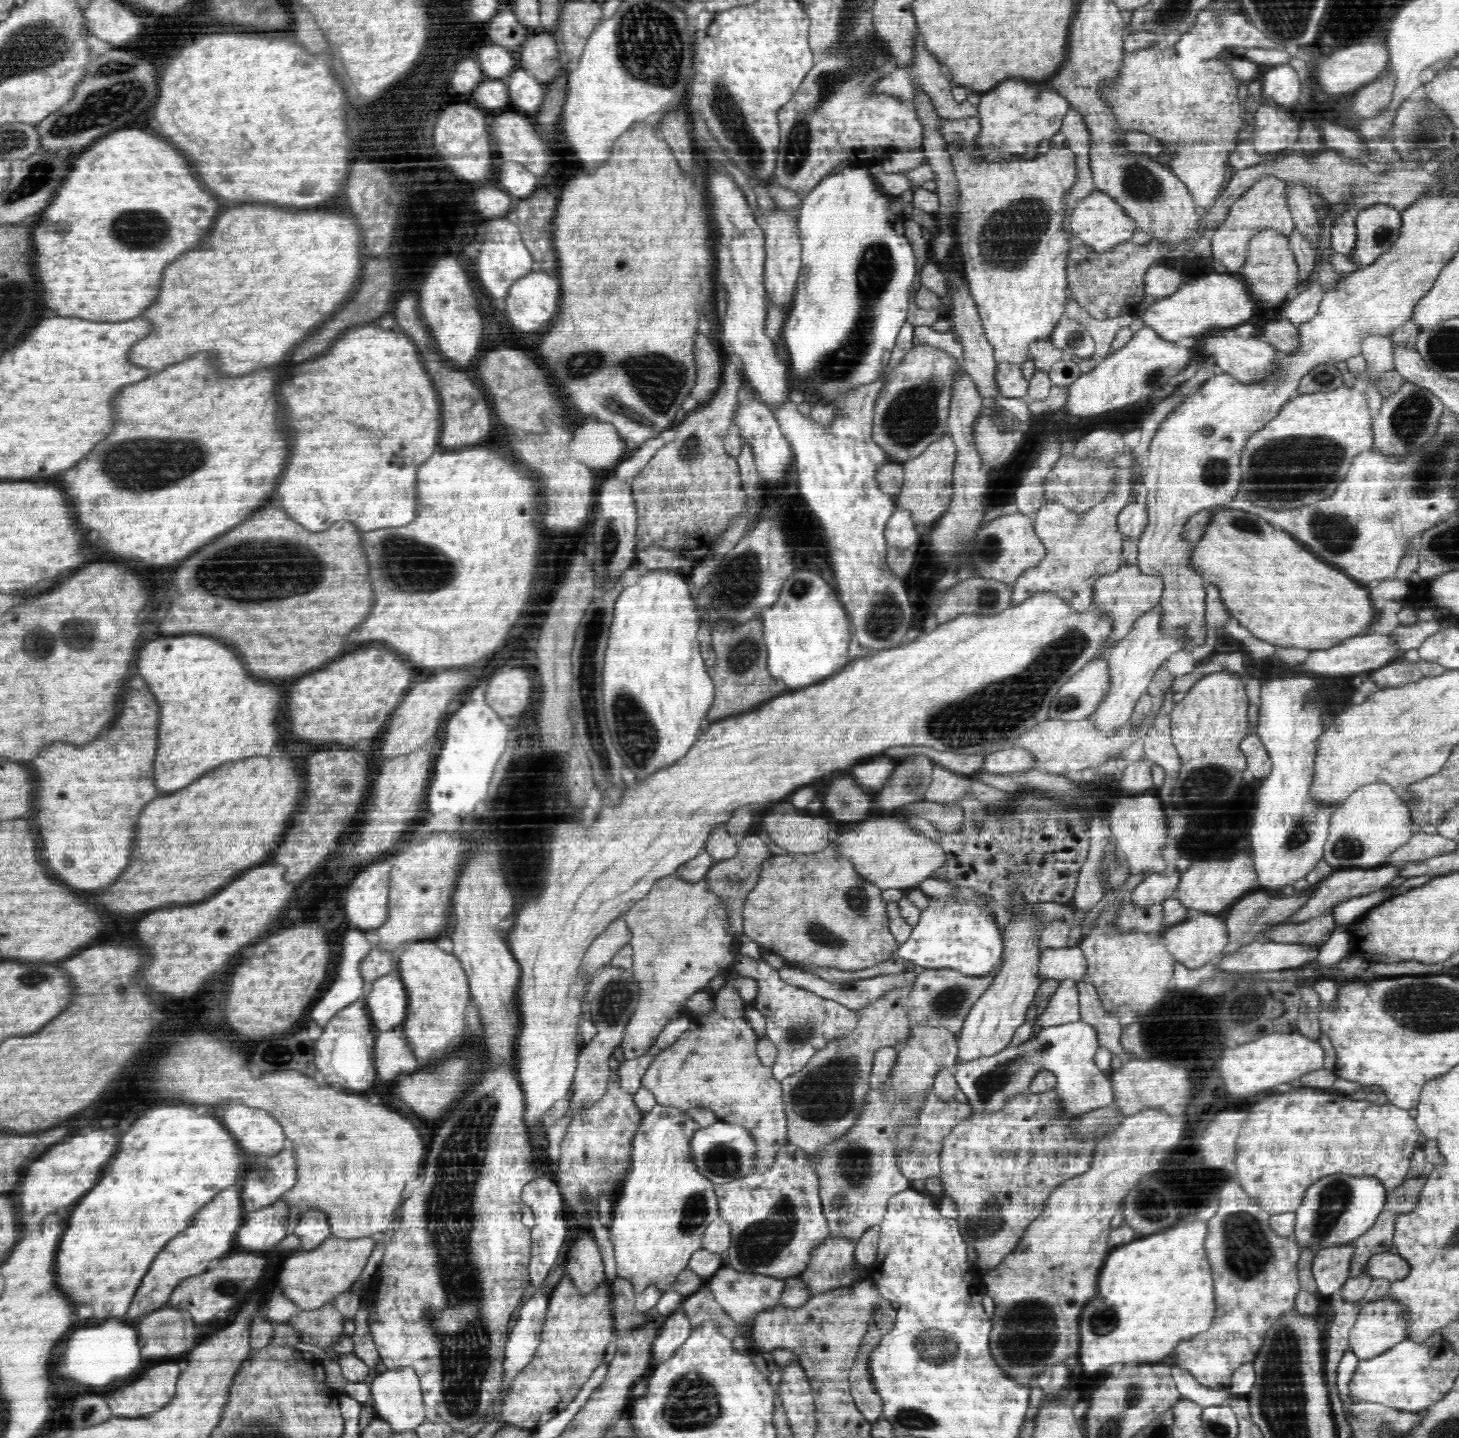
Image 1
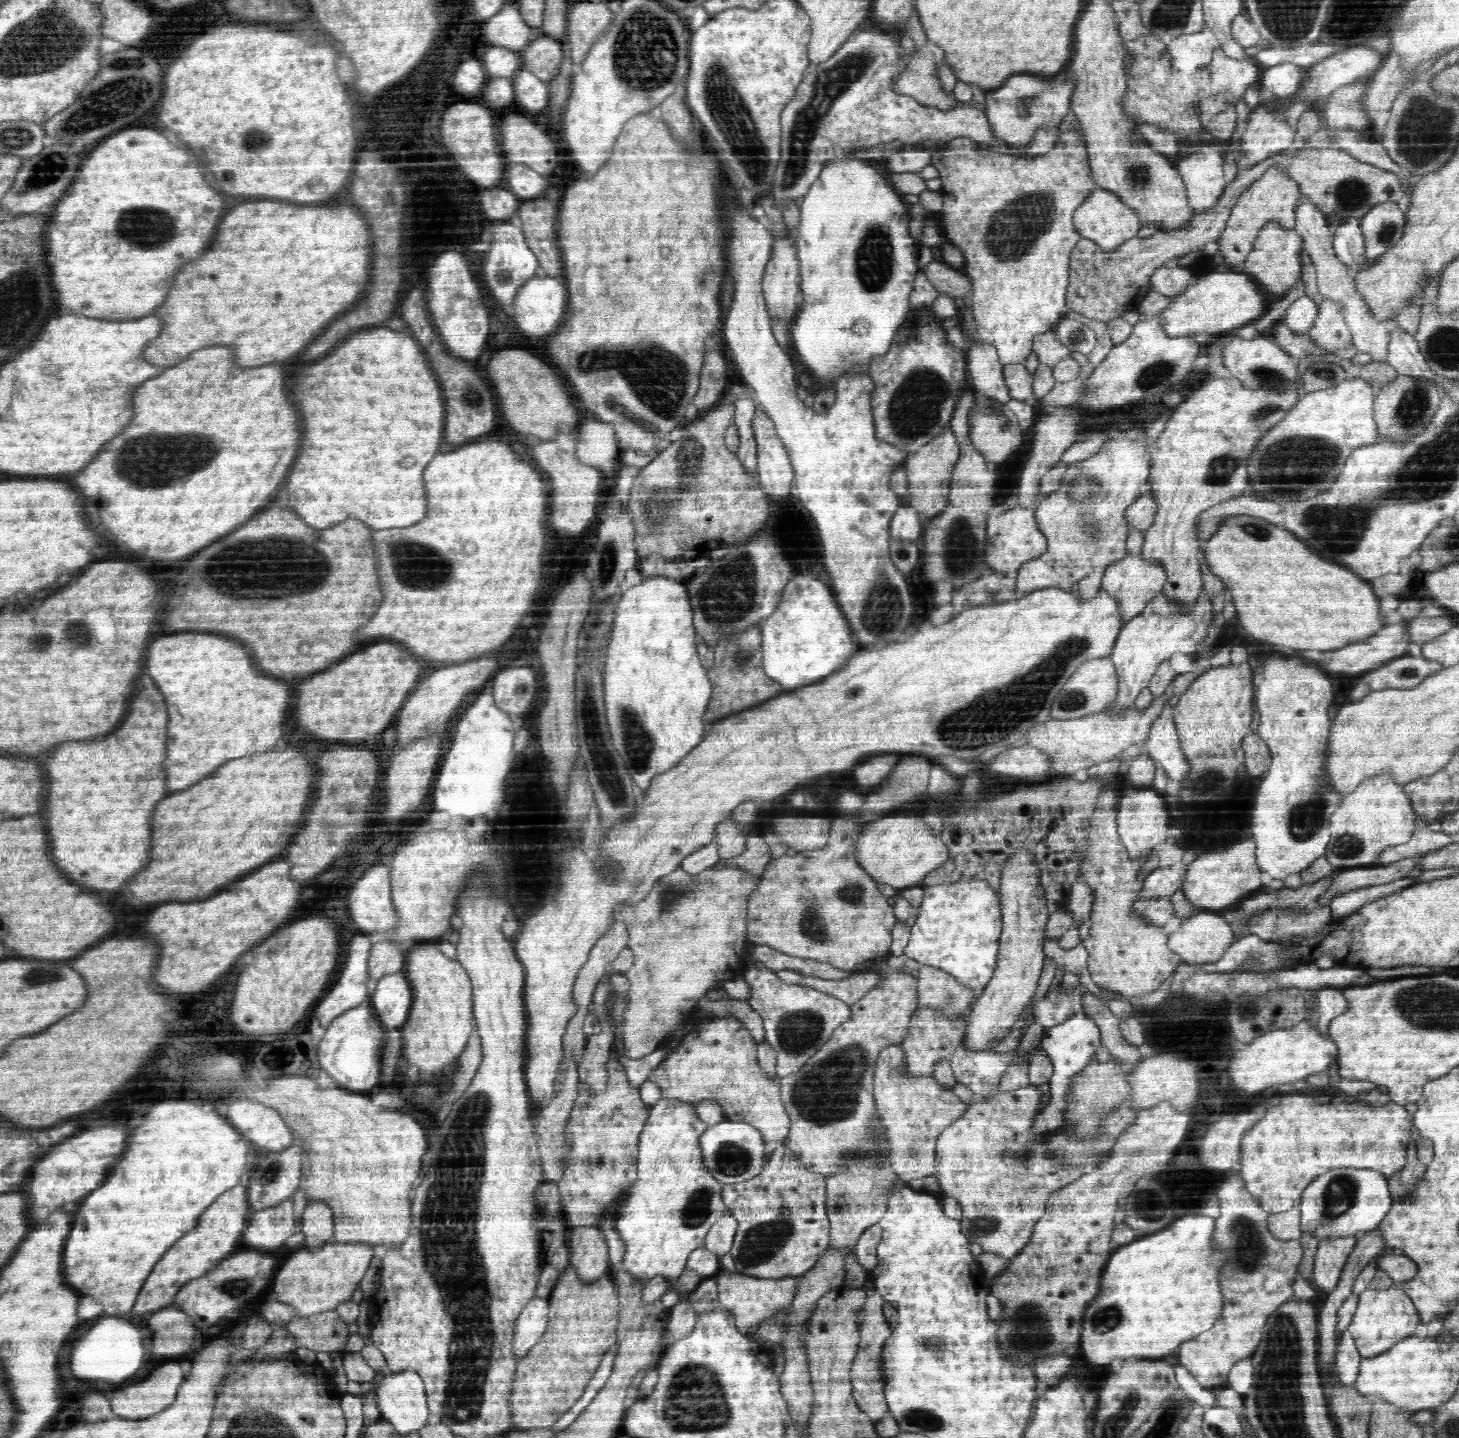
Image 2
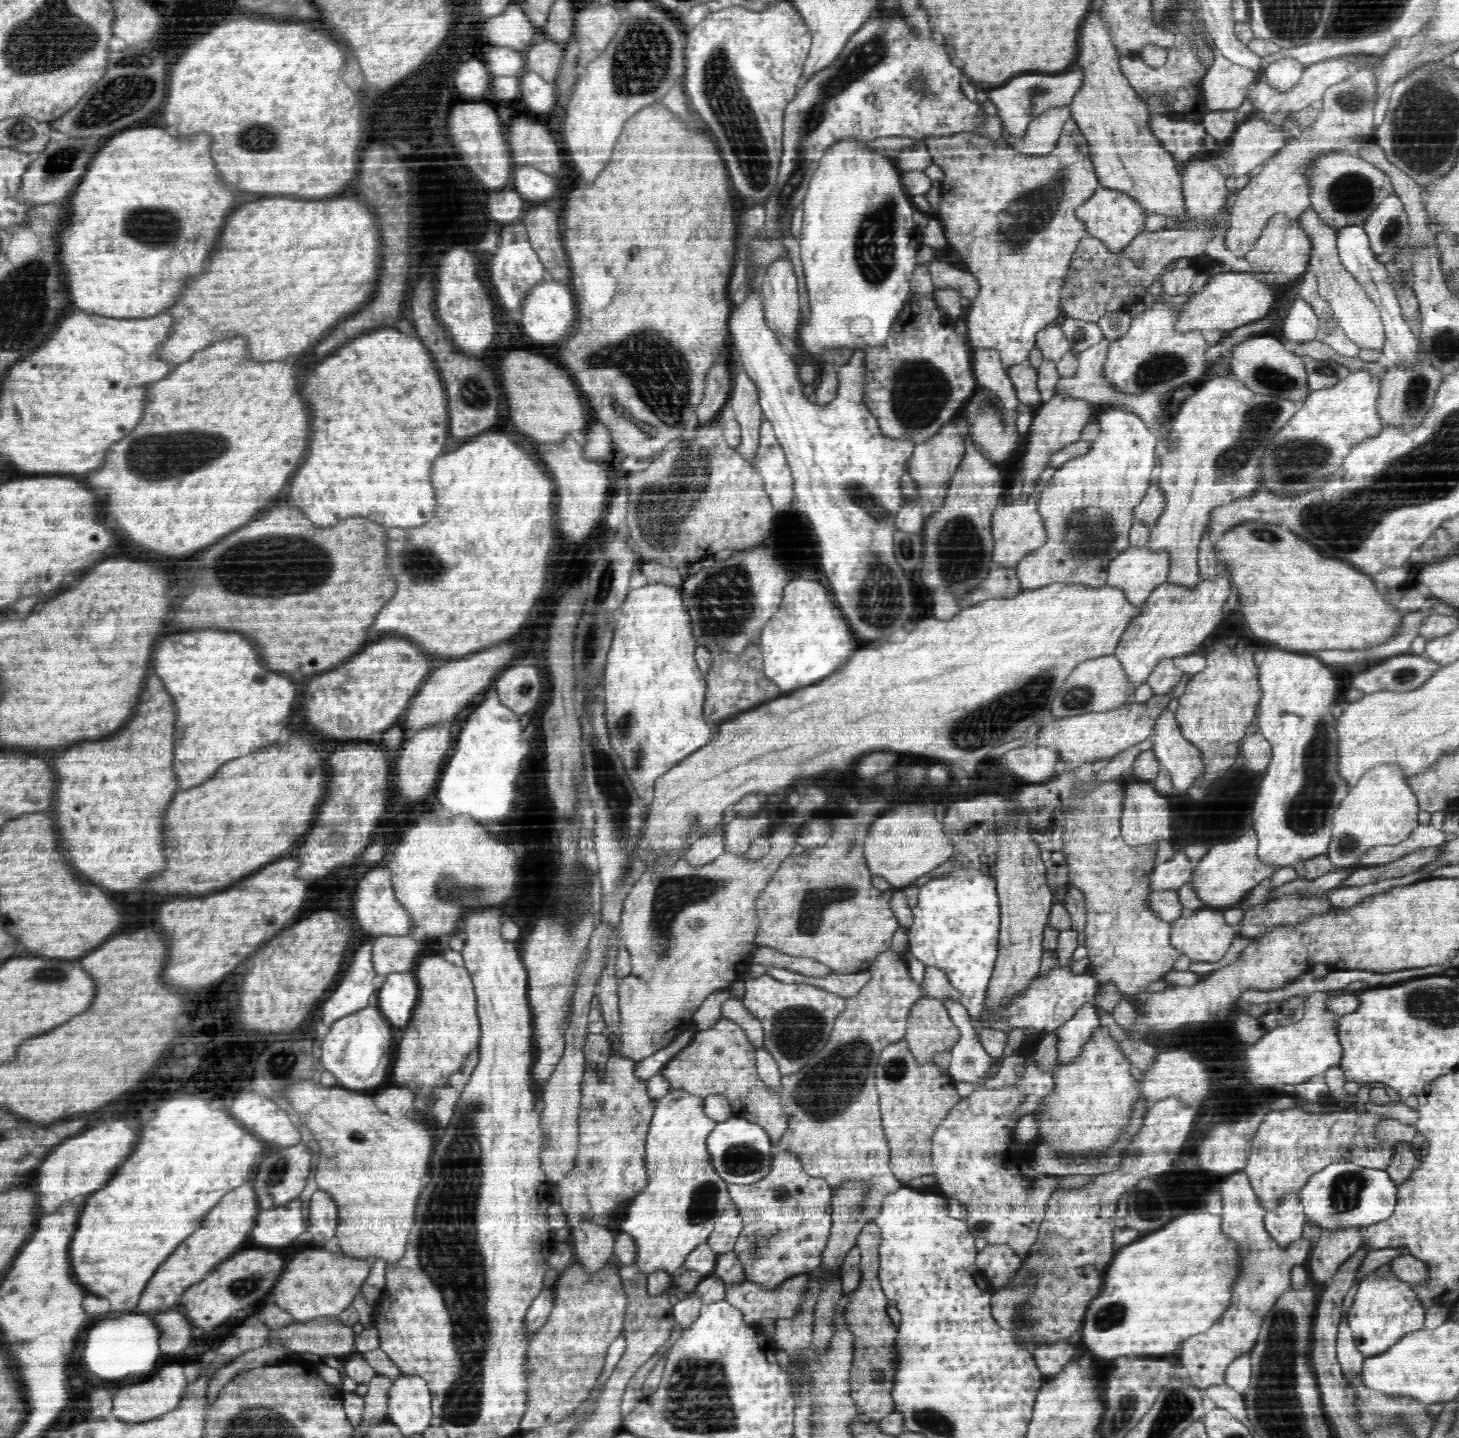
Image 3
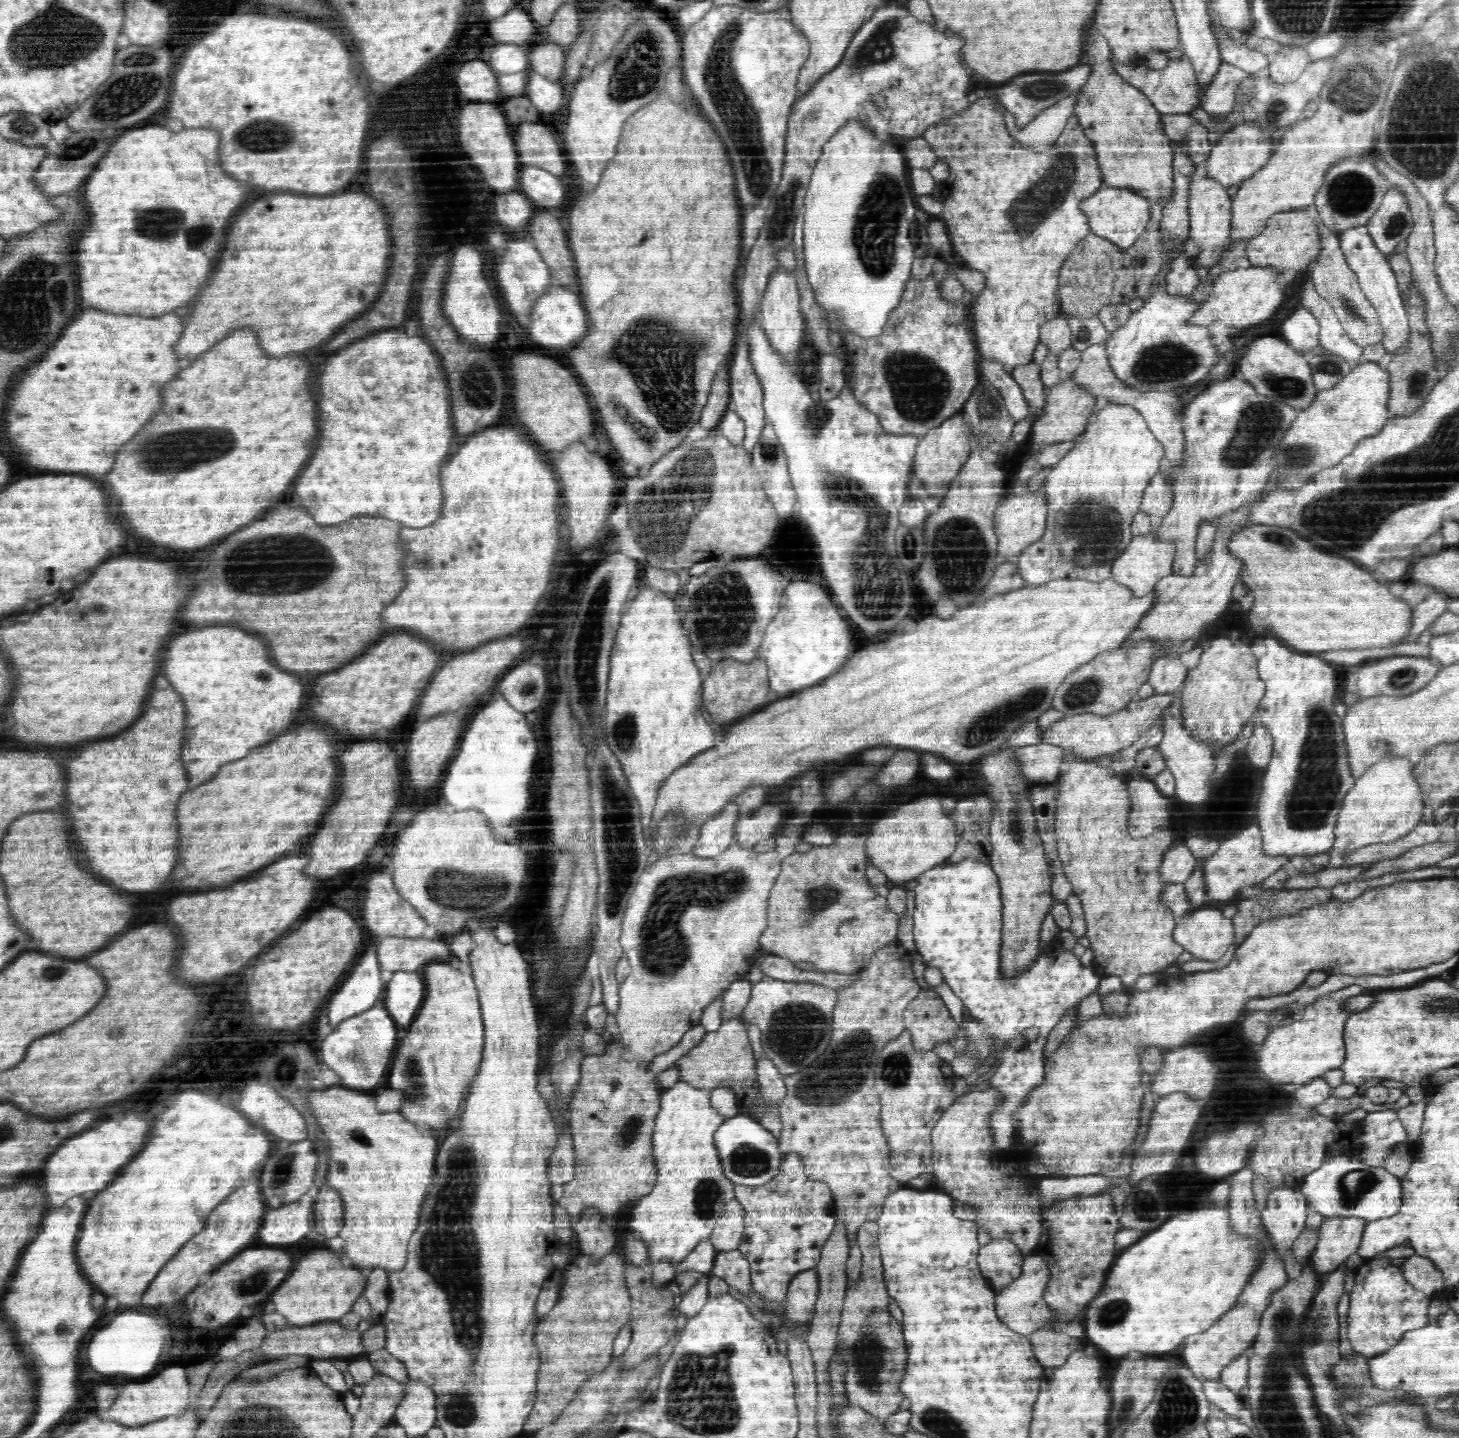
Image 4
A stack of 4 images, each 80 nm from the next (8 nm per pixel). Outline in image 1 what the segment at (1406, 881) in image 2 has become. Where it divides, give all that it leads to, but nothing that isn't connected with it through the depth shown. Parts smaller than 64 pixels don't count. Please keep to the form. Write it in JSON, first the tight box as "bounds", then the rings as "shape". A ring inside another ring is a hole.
{"bounds":[1331,888,1396,927],"shape":[[[1378,888],[1378,890],[1374,890],[1374,892],[1370,892],[1369,894],[1354,896],[1338,902],[1331,910],[1335,927],[1352,923],[1352,920],[1358,918],[1364,910],[1368,910],[1370,906],[1376,906],[1378,902],[1390,898],[1392,894],[1396,894],[1394,888],[1390,888],[1390,890],[1388,888],[1386,890]]]}

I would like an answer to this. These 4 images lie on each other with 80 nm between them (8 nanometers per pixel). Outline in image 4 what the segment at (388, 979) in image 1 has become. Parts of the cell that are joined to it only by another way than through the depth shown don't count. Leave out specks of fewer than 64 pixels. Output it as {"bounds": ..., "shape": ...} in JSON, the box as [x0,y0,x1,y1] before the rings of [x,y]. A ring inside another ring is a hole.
{"bounds":[384,971,427,1026],"shape":[[[423,971],[396,972],[387,984],[384,1003],[400,1026],[408,1026],[427,999],[427,979]]]}

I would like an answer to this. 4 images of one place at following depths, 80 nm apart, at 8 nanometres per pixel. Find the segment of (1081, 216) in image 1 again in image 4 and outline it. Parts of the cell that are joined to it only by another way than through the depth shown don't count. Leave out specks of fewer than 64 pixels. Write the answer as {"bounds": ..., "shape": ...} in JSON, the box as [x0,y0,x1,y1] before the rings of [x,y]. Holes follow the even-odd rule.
{"bounds":[1080,185,1152,249],"shape":[[[1104,185],[1098,191],[1084,197],[1080,201],[1080,208],[1088,215],[1092,233],[1107,238],[1125,249],[1132,246],[1144,232],[1151,229],[1148,225],[1152,220],[1151,200],[1143,193],[1130,188]]]}

